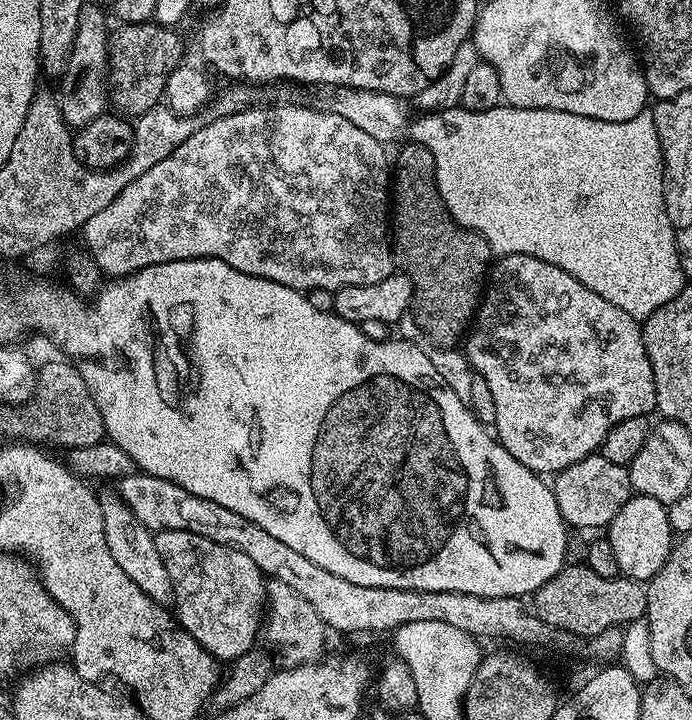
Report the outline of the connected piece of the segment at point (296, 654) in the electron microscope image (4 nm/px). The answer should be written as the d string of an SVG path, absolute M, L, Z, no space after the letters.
M268 580L266 584L266 615L262 621L262 640L278 657L285 669L297 668L300 664L315 664L325 655L324 643L330 636L329 629L318 616L313 606L298 594L298 590L286 586L286 582Z

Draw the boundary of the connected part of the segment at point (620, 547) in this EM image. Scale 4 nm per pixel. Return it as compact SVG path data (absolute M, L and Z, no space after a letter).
M633 495L614 514L614 518L608 523L606 539L610 542L614 555L618 557L620 575L627 576L630 580L647 582L662 570L662 566L668 561L672 553L674 543L674 531L668 517L668 509L658 498L646 498L645 496Z

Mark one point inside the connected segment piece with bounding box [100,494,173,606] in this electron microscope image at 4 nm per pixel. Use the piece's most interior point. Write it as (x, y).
(133, 546)

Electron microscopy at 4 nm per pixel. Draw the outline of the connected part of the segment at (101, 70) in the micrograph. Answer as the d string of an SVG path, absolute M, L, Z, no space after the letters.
M86 2L78 18L78 38L74 38L74 50L70 52L68 65L59 77L58 103L62 118L73 130L85 128L110 108L110 85L108 83L108 41L110 39L109 17L99 3Z

